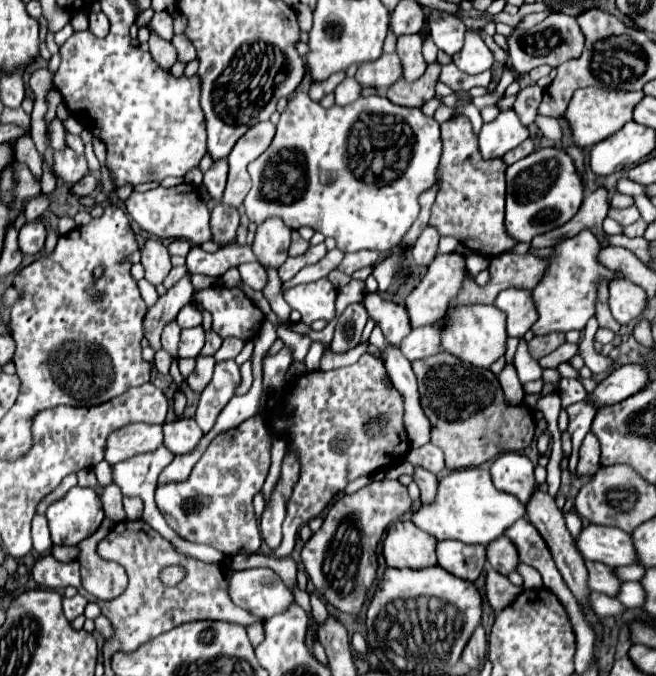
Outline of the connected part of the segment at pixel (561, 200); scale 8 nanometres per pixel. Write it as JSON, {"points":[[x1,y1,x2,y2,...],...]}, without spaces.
{"points":[[538,149,506,171,506,231,518,243,530,243,536,235,548,233,570,221,580,209,584,181,578,177,570,155,564,149]]}

